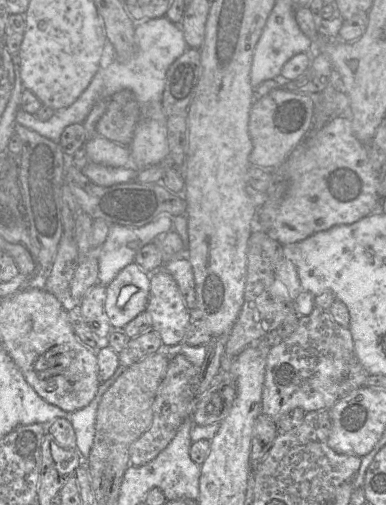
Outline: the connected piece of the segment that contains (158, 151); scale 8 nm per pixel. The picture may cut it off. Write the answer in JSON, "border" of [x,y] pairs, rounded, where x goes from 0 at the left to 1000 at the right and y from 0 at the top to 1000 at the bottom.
{"border":[[[430,32],[399,38],[376,34],[373,46],[350,53],[350,81],[352,103],[337,119],[326,123],[295,119],[277,133],[259,133],[228,172],[212,182],[197,200],[174,214],[142,220],[140,228],[127,238],[104,240],[88,228],[65,222],[54,214],[41,224],[41,244],[75,253],[140,281],[150,281],[163,257],[184,246],[215,244],[249,204],[264,198],[285,196],[298,184],[313,178],[332,176],[342,180],[363,210],[363,236],[350,251],[345,277],[334,289],[334,297],[342,305],[342,331],[282,331],[228,319],[210,341],[238,362],[256,368],[282,370],[303,364],[350,360],[358,339],[407,325],[438,309],[430,251],[433,232],[427,230],[420,212],[427,154],[435,135],[484,99],[487,89],[477,77],[466,48],[446,46]]]}

